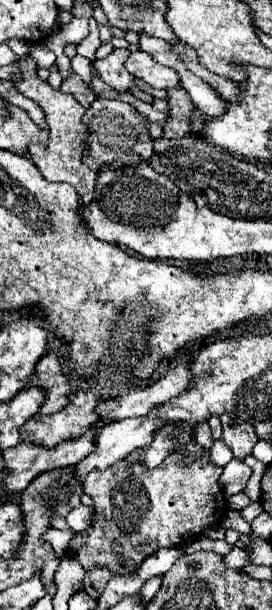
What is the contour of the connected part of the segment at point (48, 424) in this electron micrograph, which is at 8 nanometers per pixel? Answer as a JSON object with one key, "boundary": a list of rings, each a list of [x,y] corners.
{"boundary":[[[77,392],[71,406],[65,406],[51,416],[43,416],[43,420],[25,422],[23,428],[19,428],[19,434],[25,444],[43,448],[55,448],[61,442],[75,440],[85,432],[81,428],[91,428],[99,420],[95,414],[99,402],[101,400],[91,392]]]}

